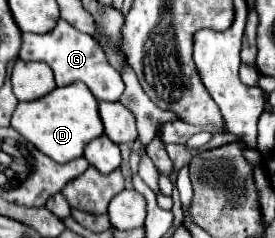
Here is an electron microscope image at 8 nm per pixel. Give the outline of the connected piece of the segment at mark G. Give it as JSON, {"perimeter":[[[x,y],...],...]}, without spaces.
{"perimeter":[[[59,20],[55,30],[47,34],[23,34],[23,46],[21,46],[19,58],[21,60],[41,60],[49,64],[55,74],[57,86],[67,86],[77,80],[85,82],[97,100],[117,102],[125,90],[121,74],[109,64],[103,48],[97,46],[91,36],[75,30],[65,20]]]}

